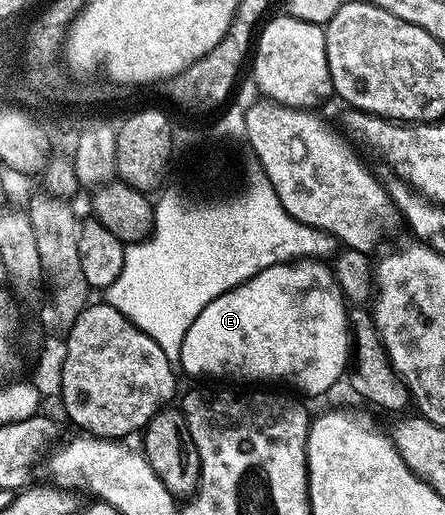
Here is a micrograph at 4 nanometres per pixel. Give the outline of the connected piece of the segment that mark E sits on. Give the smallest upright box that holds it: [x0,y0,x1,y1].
[178,258,349,396]

